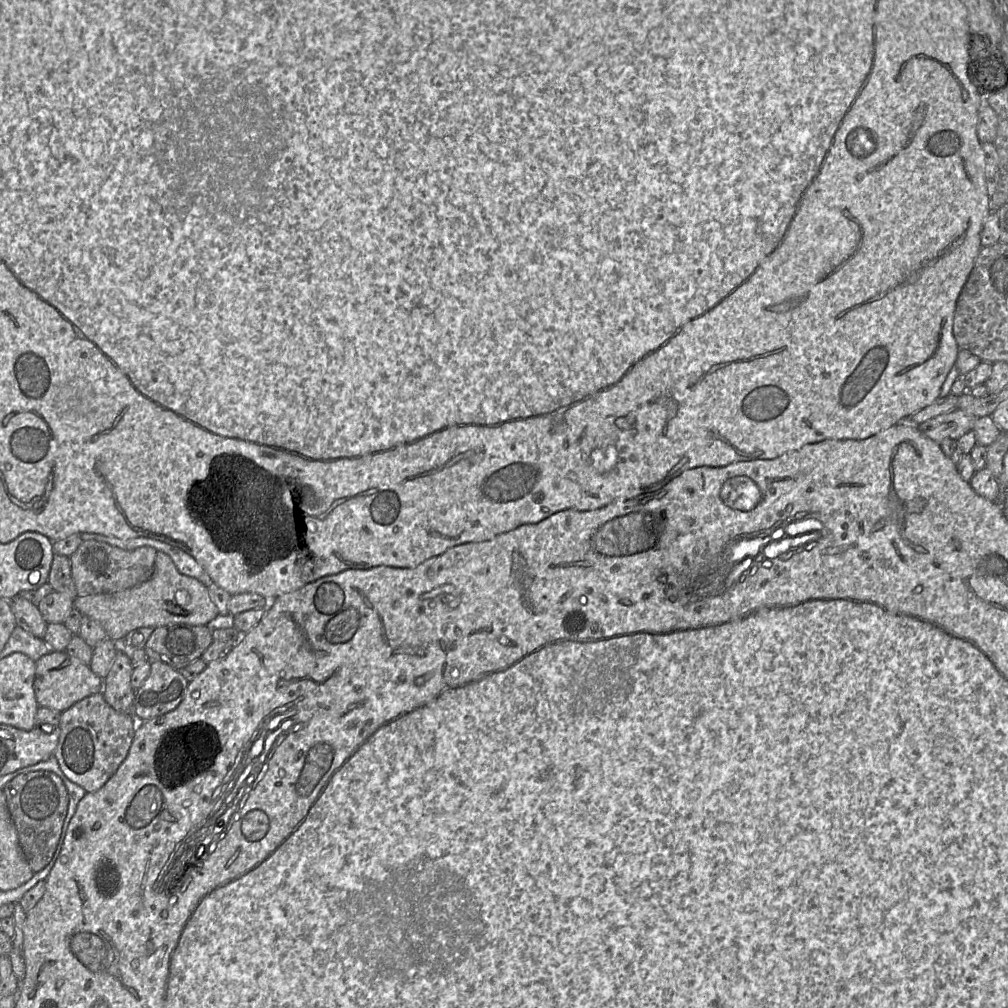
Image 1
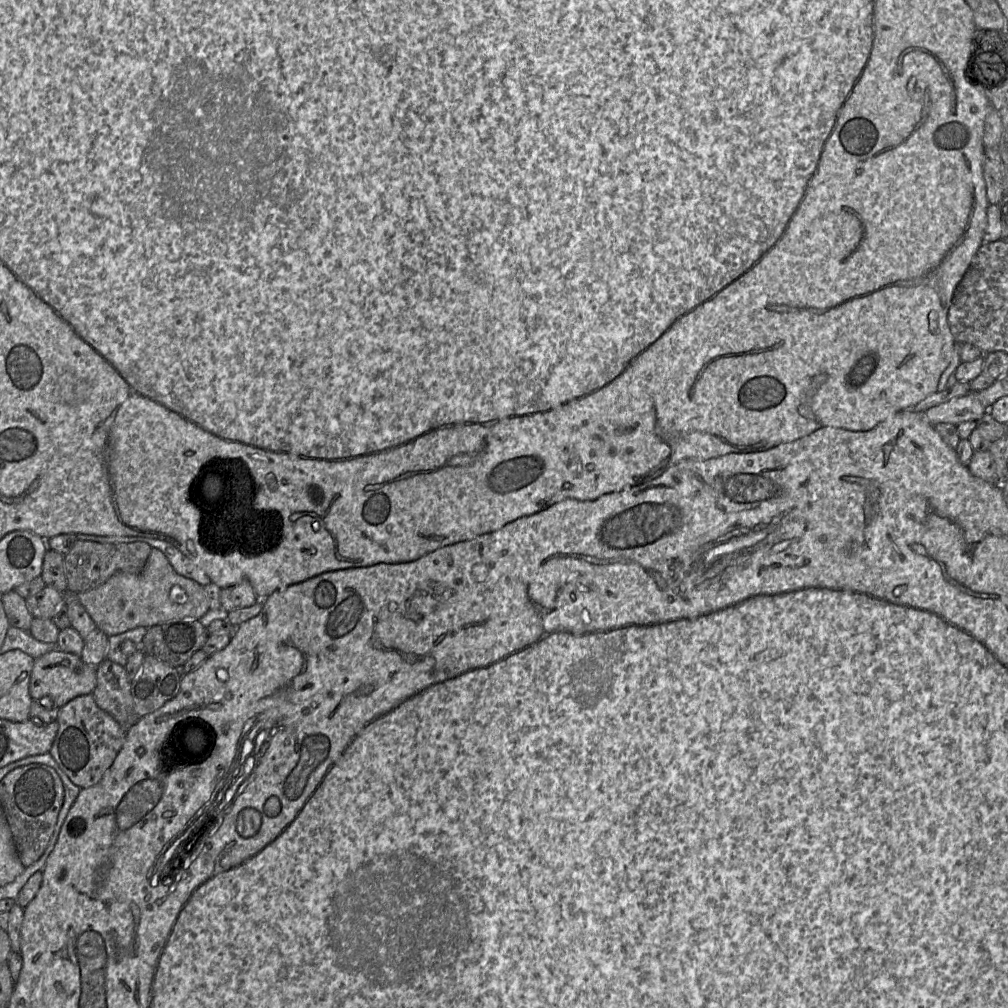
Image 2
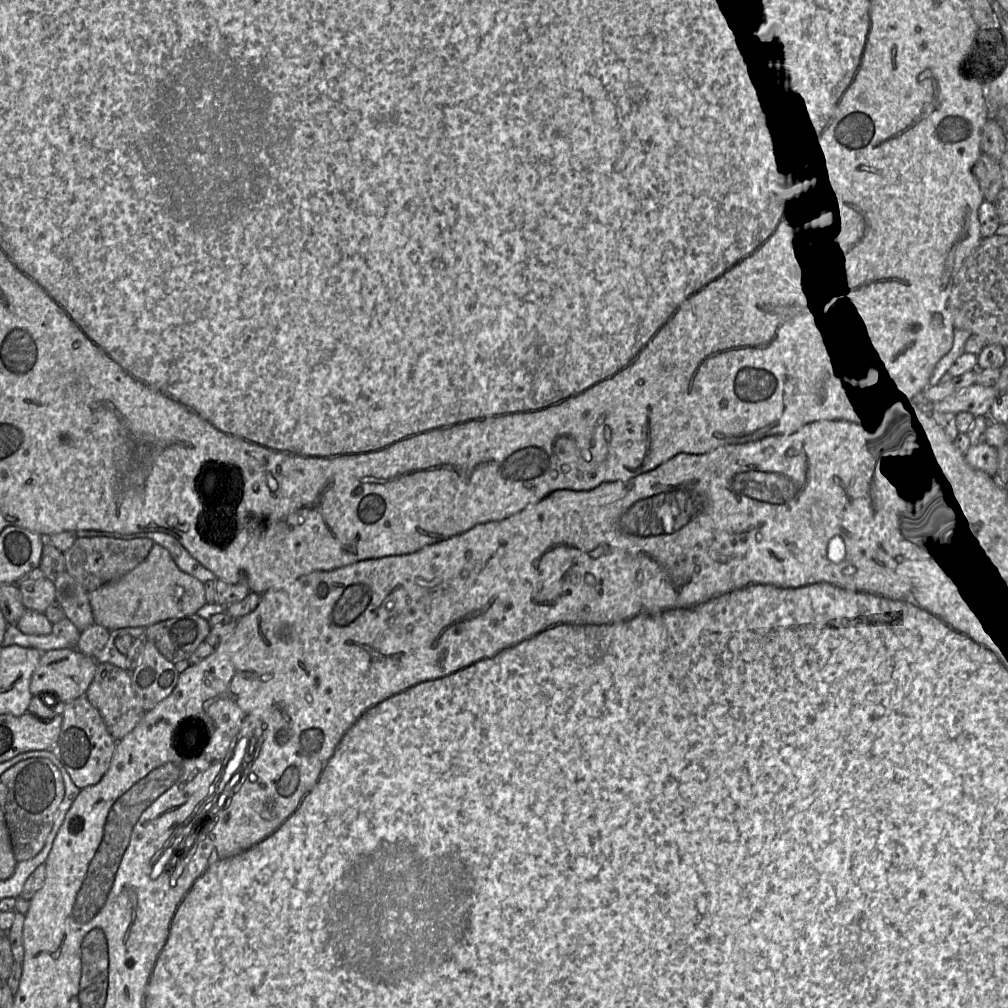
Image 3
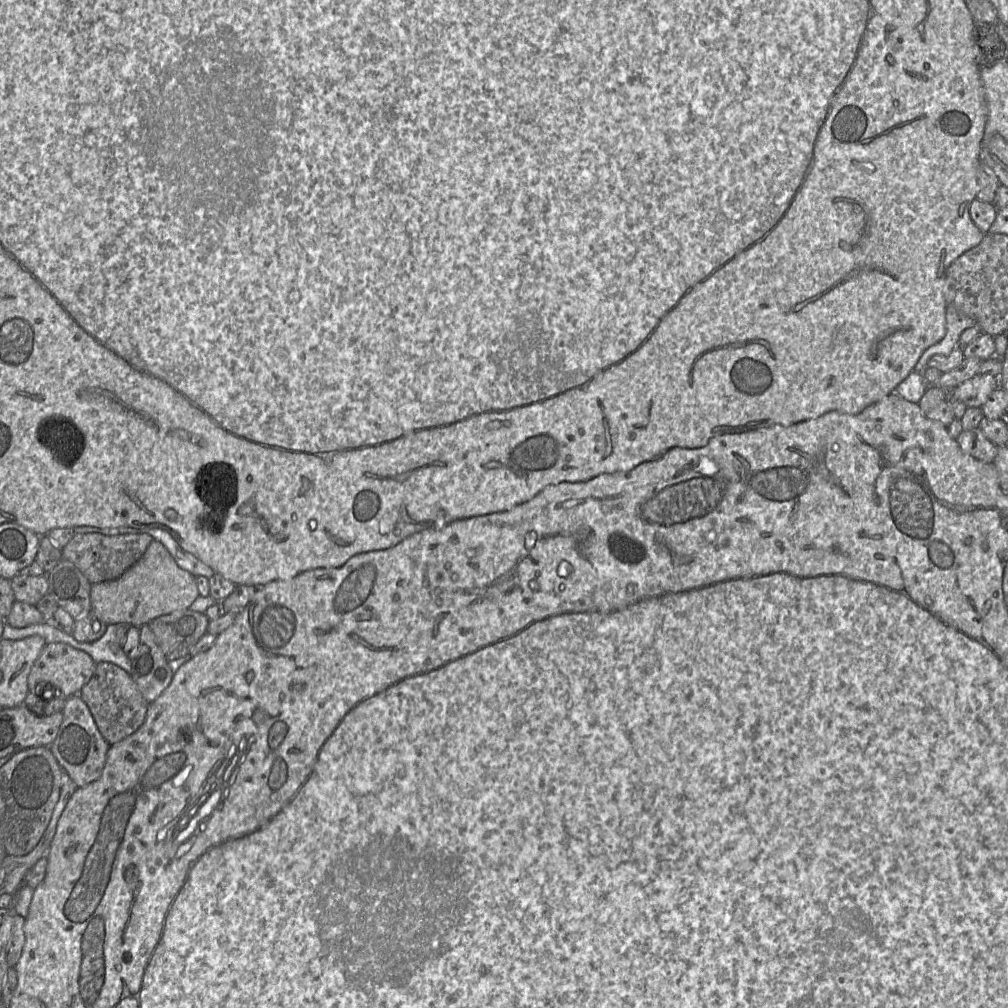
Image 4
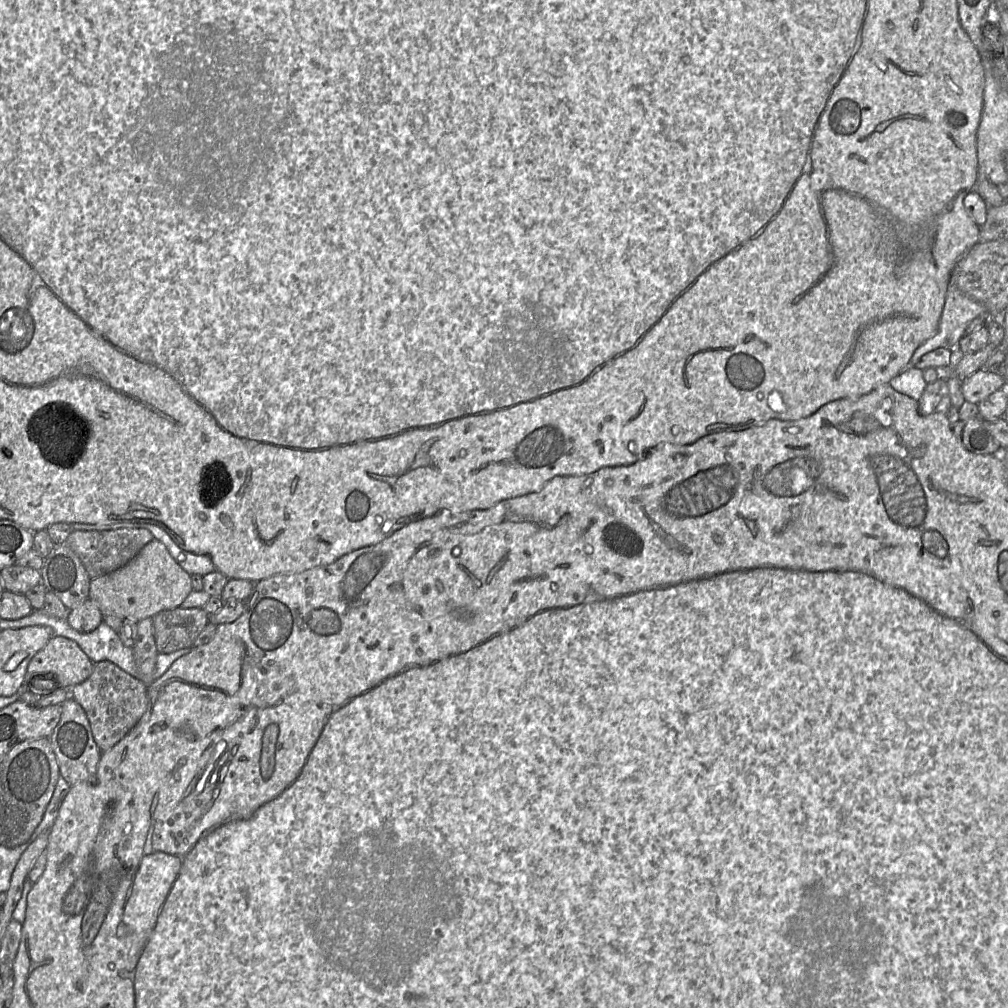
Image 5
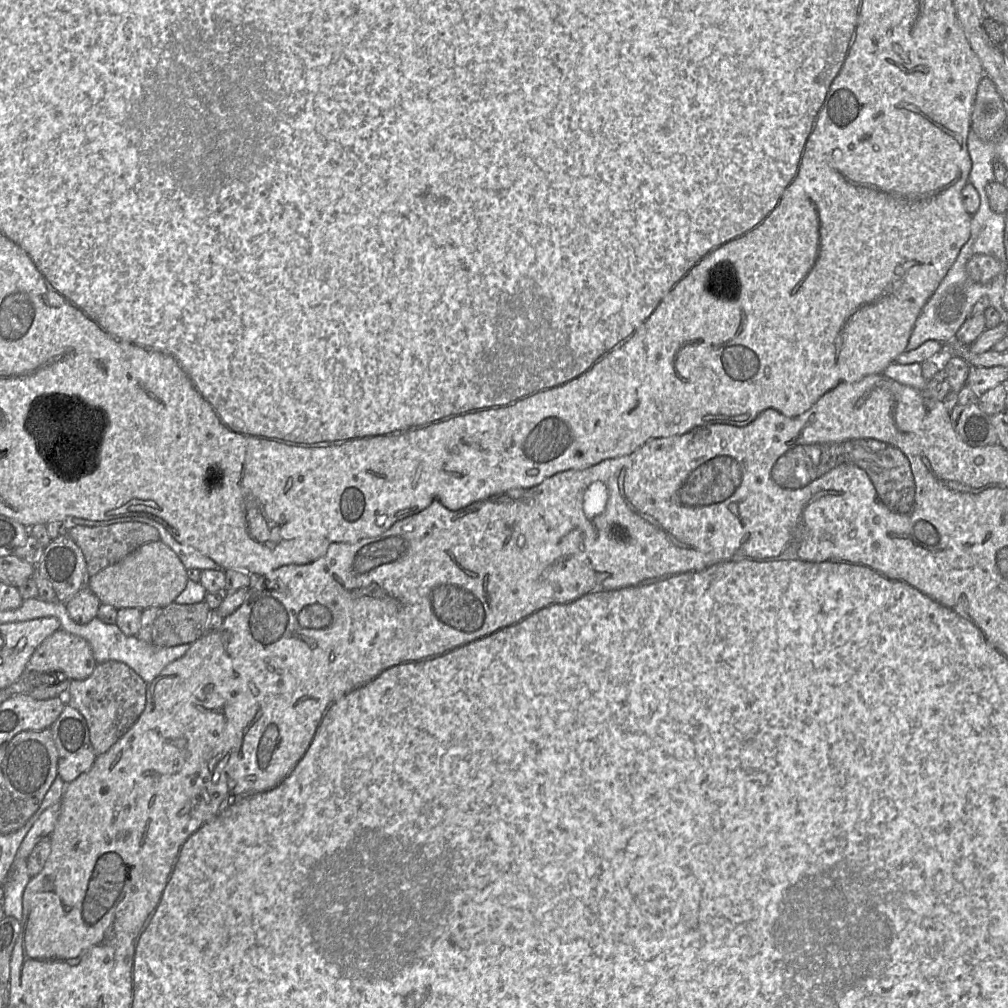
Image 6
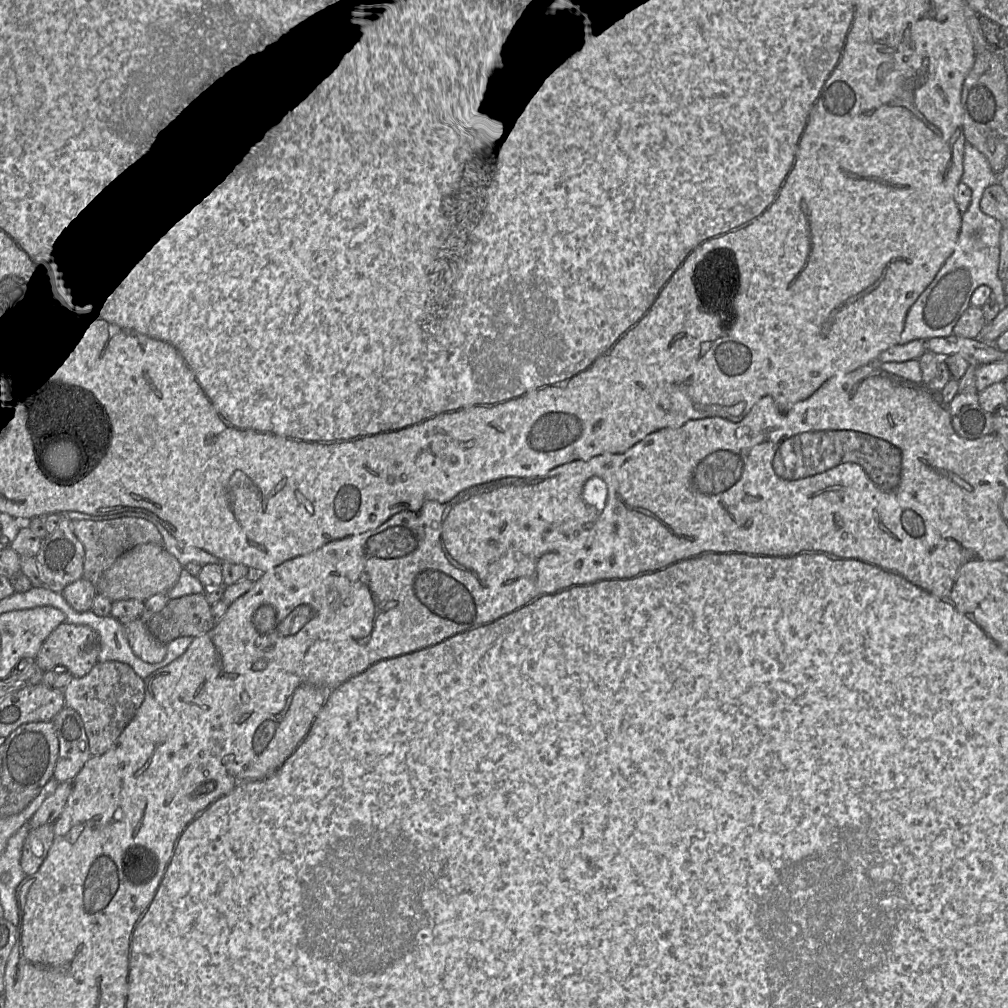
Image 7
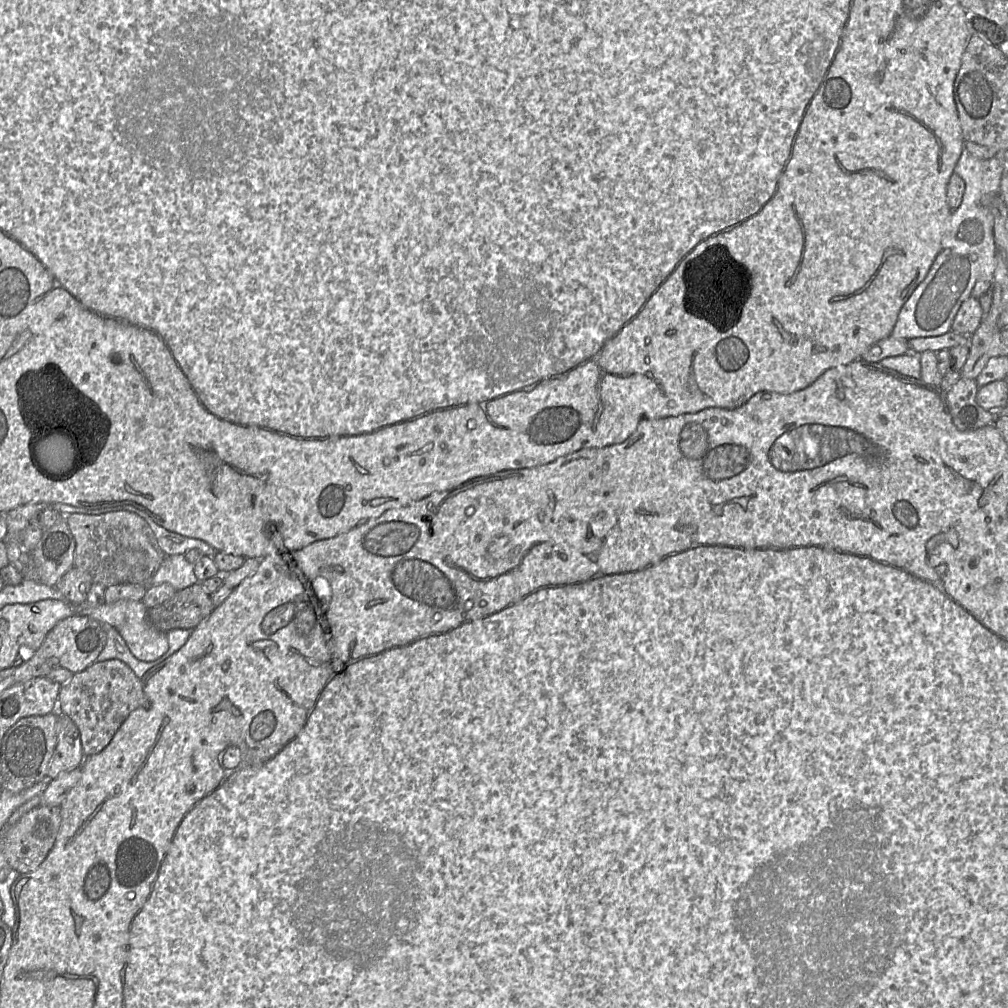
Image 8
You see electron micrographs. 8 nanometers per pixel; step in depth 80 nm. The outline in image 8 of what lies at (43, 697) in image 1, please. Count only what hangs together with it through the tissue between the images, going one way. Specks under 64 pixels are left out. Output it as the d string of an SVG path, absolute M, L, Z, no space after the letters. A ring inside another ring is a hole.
M75 614L59 621L35 653L41 654L52 668L63 667L74 674L97 661L105 643L106 631L103 623L87 615Z

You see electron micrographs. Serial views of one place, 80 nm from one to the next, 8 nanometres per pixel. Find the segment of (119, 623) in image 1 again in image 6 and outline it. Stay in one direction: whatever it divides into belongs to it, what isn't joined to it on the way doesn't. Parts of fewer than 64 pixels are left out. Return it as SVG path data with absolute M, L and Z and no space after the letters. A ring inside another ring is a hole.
M161 540L146 543L119 562L91 576L89 589L102 604L114 608L164 608L174 602L188 582L187 569L178 556Z

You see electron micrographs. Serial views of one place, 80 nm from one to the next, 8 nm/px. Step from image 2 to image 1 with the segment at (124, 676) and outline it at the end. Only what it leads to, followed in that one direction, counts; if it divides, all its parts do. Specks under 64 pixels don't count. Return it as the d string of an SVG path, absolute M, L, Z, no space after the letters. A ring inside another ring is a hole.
M118 652L109 673L103 679L101 692L113 709L127 715L133 715L135 690L131 685L132 670L130 658Z

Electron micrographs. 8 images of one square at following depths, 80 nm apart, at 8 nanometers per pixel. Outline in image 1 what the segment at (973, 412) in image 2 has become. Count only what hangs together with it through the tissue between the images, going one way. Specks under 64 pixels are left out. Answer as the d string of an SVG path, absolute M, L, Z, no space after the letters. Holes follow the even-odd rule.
M956 408L949 413L925 421L918 428L924 435L940 444L945 438L958 440L973 429L976 419L976 417Z

